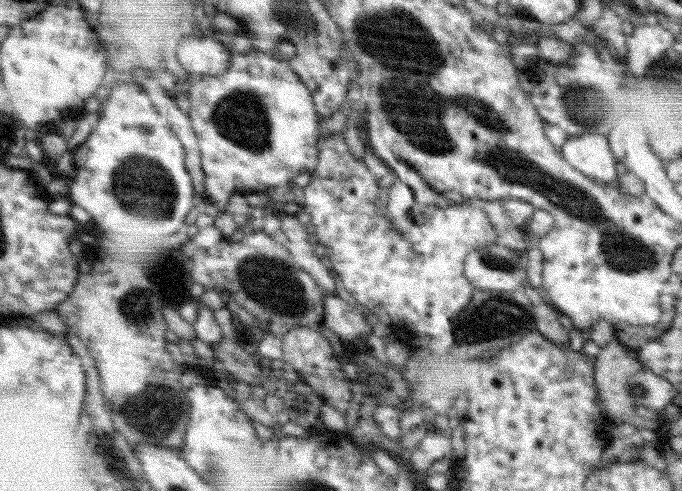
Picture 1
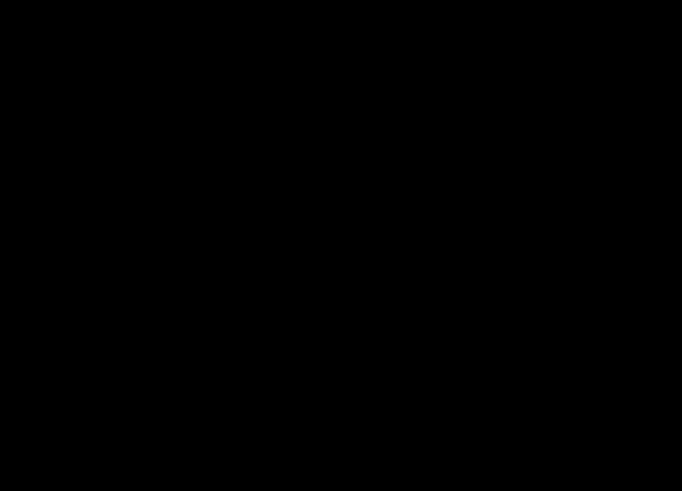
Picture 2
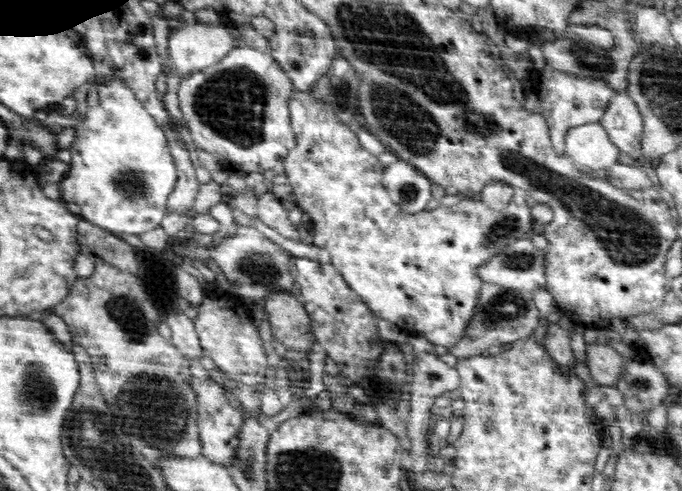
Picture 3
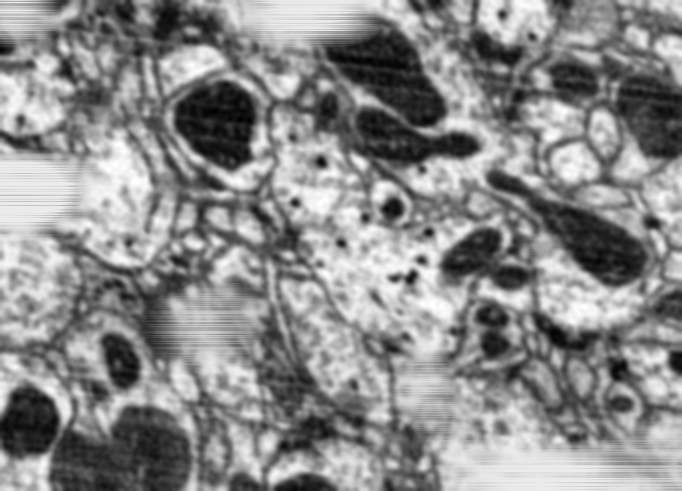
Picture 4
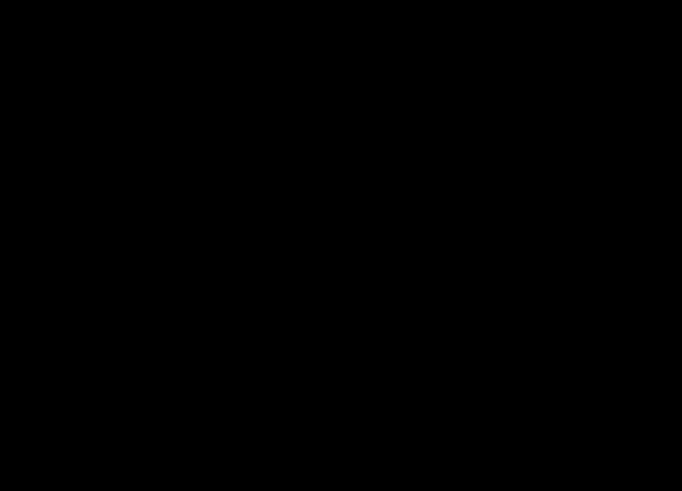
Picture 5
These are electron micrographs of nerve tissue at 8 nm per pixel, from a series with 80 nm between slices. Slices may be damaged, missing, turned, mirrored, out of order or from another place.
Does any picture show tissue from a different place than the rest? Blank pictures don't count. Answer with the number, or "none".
none

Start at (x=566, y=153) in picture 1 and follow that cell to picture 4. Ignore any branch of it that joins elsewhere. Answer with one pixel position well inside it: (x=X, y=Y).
(x=576, y=164)

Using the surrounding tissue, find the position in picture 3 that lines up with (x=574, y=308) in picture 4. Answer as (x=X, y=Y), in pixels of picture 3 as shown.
(x=592, y=289)

